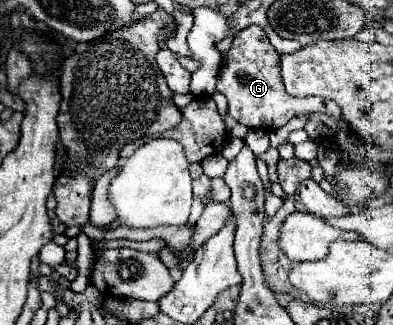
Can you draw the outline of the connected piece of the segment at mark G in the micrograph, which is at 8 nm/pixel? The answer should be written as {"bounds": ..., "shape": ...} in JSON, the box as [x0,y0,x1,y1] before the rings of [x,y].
{"bounds":[217,26,349,132],"shape":[[[249,26],[235,36],[231,50],[225,56],[225,62],[219,70],[217,90],[227,98],[229,116],[233,116],[239,124],[245,124],[247,128],[261,128],[273,132],[285,126],[293,116],[323,112],[337,122],[339,130],[349,130],[349,124],[345,124],[345,118],[341,116],[341,108],[333,100],[317,98],[317,96],[293,98],[285,92],[281,72],[279,72],[279,54],[271,46],[261,26]]]}

